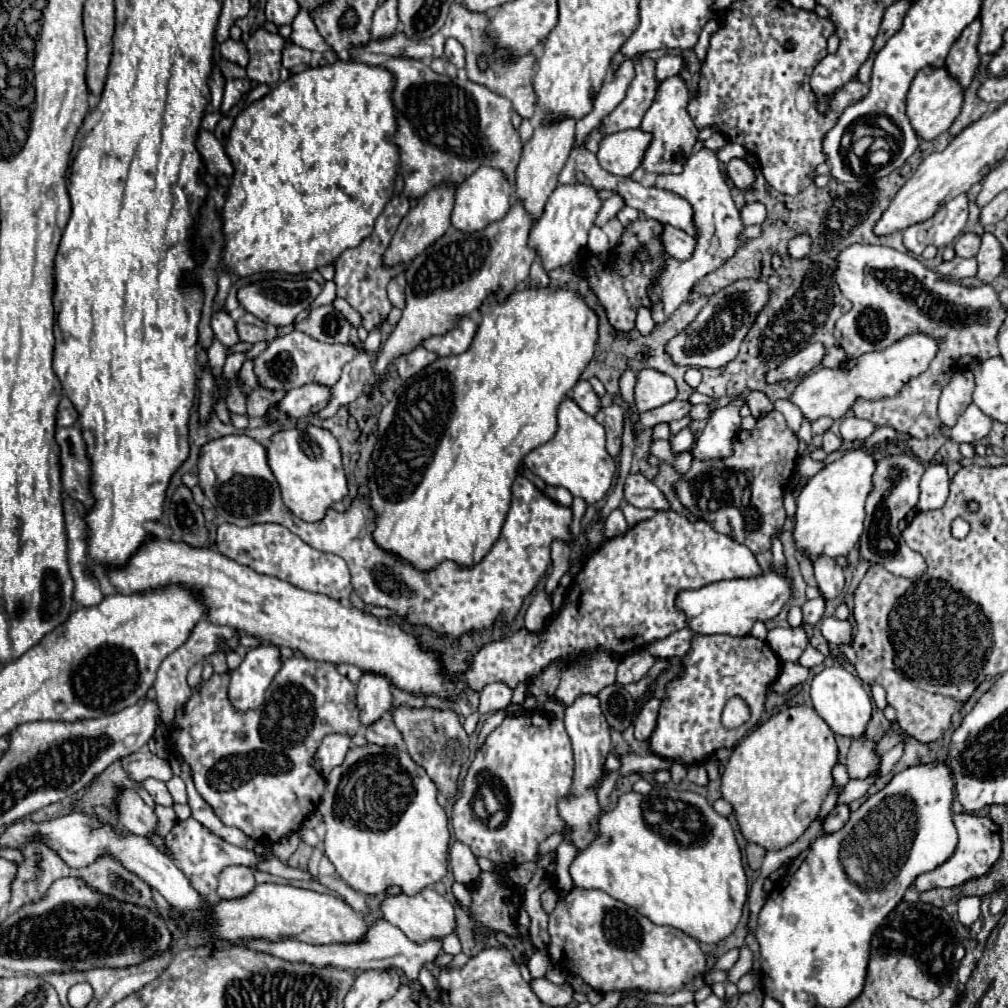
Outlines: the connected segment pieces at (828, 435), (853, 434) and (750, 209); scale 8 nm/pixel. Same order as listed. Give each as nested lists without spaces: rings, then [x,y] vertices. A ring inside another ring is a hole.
[[[826,431],[826,433],[824,433],[824,443],[822,443],[822,449],[824,449],[826,453],[838,451],[838,449],[840,449],[840,445],[842,445],[842,439],[840,439],[840,437],[836,437],[832,431]]]
[[[846,417],[840,425],[840,435],[844,441],[864,441],[874,433],[876,425],[868,419],[858,419],[858,417]]]
[[[752,201],[752,203],[746,203],[740,211],[740,219],[744,225],[754,225],[754,223],[762,223],[764,221],[764,215],[766,215],[766,207],[758,201]]]

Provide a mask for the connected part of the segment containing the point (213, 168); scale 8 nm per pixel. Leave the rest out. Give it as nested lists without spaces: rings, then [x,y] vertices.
[[[200,131],[200,137],[198,137],[198,151],[206,163],[206,169],[216,175],[216,173],[222,173],[226,177],[232,177],[234,169],[232,169],[232,163],[224,151],[224,145],[214,137],[214,133],[210,131]]]

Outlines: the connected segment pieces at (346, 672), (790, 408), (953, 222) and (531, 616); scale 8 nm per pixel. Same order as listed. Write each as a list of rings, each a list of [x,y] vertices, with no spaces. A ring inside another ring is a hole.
[[[340,663],[340,665],[336,665],[336,669],[338,669],[338,673],[342,673],[344,677],[348,677],[352,683],[354,683],[354,681],[358,681],[358,679],[360,679],[360,675],[362,675],[362,669],[360,669],[360,667],[356,667],[356,665]]]
[[[778,399],[778,401],[774,401],[774,409],[778,409],[784,415],[786,423],[788,423],[788,427],[792,431],[800,429],[800,409],[790,399]]]
[[[958,195],[956,199],[948,201],[932,219],[926,219],[924,223],[916,223],[908,229],[904,229],[904,245],[910,253],[920,255],[928,245],[946,247],[950,245],[956,235],[964,229],[968,219],[968,197]]]
[[[538,591],[532,605],[528,607],[526,611],[526,629],[530,633],[536,633],[540,629],[544,629],[544,625],[548,623],[548,619],[552,617],[552,603],[550,603],[550,597],[546,595],[546,591]]]

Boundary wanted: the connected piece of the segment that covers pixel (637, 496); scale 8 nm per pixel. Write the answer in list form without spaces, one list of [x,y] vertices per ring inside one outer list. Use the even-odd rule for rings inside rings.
[[[628,475],[626,485],[624,485],[624,497],[630,505],[640,507],[640,509],[642,507],[650,507],[656,511],[668,509],[668,501],[662,495],[662,491],[644,475]]]

